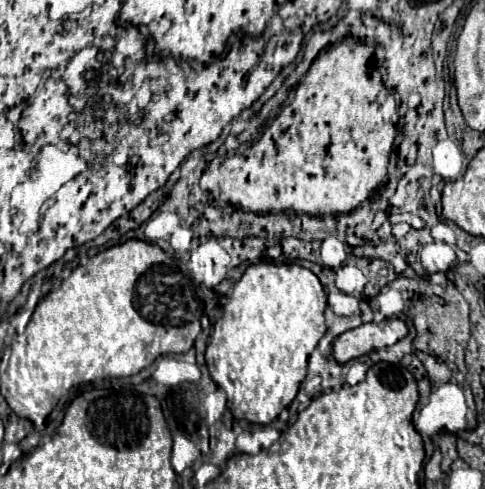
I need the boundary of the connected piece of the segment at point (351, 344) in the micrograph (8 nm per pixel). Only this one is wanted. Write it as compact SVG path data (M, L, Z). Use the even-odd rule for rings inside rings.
M386 319L384 323L362 323L360 327L354 327L332 343L332 353L338 363L348 363L350 359L356 359L360 355L366 355L370 351L378 351L384 347L394 345L402 337L406 337L408 327L402 319Z

